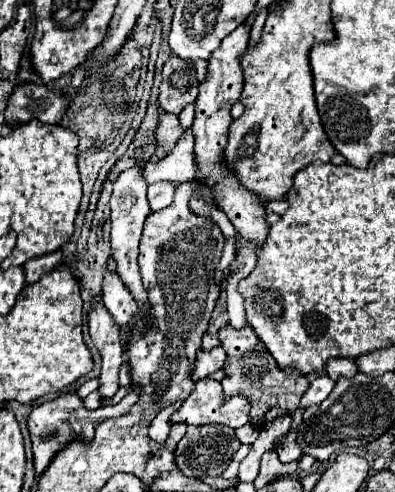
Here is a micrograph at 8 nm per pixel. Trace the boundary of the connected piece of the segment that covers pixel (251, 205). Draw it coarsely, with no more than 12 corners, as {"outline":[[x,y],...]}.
{"outline":[[240,25],[212,53],[194,117],[198,177],[238,233],[268,237],[266,207],[224,163],[240,99]]}

